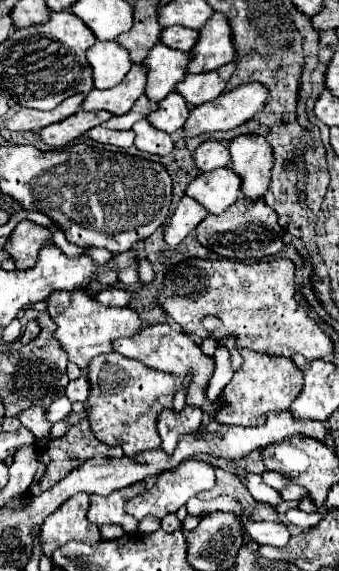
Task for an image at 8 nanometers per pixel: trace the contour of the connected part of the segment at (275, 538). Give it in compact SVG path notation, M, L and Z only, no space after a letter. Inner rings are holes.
M246 523L246 531L259 545L284 547L290 539L290 531L284 523Z

